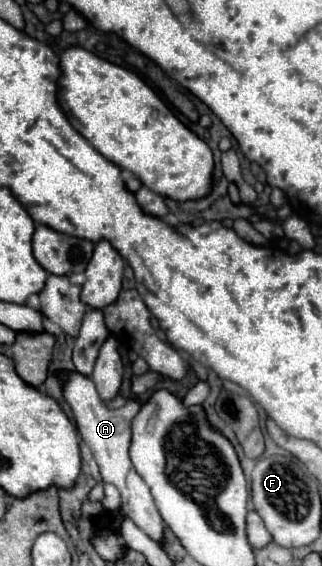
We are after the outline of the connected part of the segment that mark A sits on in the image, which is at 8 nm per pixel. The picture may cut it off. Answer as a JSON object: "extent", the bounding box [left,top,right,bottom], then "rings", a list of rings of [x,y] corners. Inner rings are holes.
{"extent":[63,371,163,543],"rings":[[[65,371],[63,375],[63,397],[69,403],[77,431],[83,439],[83,443],[93,451],[93,457],[101,469],[101,477],[105,483],[113,483],[121,493],[121,513],[127,515],[141,531],[145,531],[153,541],[163,543],[163,519],[153,503],[151,491],[147,483],[139,477],[135,471],[131,459],[129,459],[129,447],[131,447],[131,421],[139,411],[139,403],[129,399],[125,407],[121,409],[109,409],[103,405],[101,397],[97,395],[97,389],[91,381],[91,377],[81,375],[77,371]]]}

